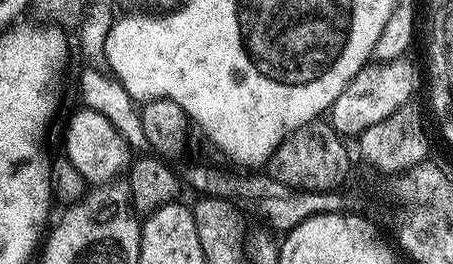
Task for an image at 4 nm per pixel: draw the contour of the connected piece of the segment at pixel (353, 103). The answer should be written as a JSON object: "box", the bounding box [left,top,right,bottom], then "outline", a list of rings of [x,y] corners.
{"box":[329,55,419,139],"outline":[[[400,55],[390,59],[380,60],[379,65],[368,63],[363,70],[351,80],[337,95],[335,102],[329,110],[329,124],[344,138],[355,139],[364,133],[373,123],[379,123],[381,119],[388,118],[393,111],[408,101],[419,89],[419,69],[411,61],[406,61],[406,56]]]}

